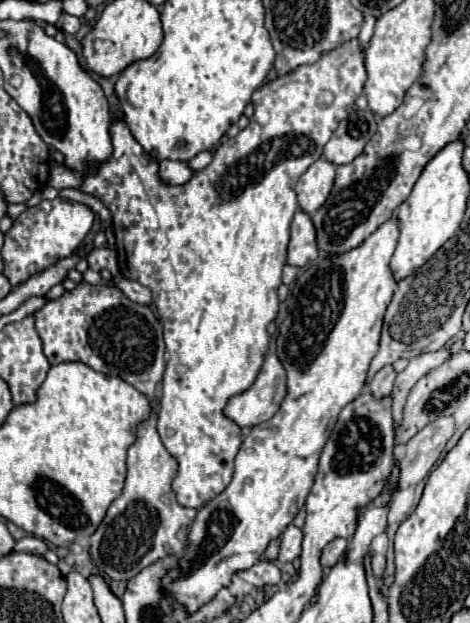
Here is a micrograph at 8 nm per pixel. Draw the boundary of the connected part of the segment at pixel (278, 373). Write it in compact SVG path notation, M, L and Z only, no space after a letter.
M267 354L253 386L229 400L225 416L241 428L267 422L287 394L287 372L275 354Z

